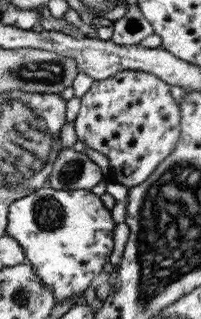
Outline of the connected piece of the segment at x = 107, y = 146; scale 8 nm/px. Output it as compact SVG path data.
M123 70L117 72L108 78L95 80L90 89L80 97L80 100L81 107L73 122L75 124L77 137L85 144L86 147L98 150L98 152L102 152L102 154L108 158L111 166L108 173L109 180L127 186L128 188L138 186L141 182L144 182L156 170L156 167L164 159L168 158L169 154L174 150L174 148L176 148L176 143L179 141L181 135L181 112L179 104L174 100L172 95L170 95L170 85L167 82L164 82L161 78L158 78L155 74L137 70Z

